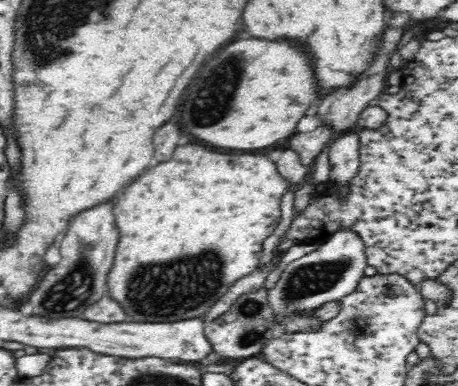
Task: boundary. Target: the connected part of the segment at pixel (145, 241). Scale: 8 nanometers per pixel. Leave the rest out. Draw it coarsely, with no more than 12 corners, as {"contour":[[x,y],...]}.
{"contour":[[180,145],[120,193],[128,321],[206,313],[257,269],[290,187]]}

